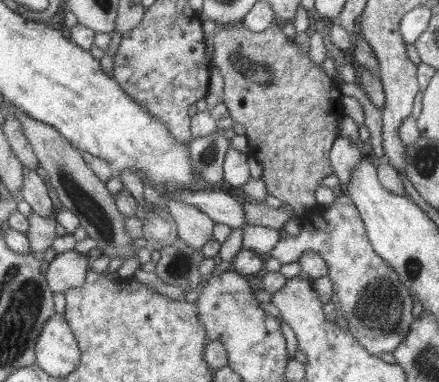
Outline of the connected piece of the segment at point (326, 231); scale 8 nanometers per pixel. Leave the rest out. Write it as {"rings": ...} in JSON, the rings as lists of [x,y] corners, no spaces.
{"rings":[[[346,193],[337,194],[335,201],[324,207],[316,205],[311,213],[297,217],[300,225],[300,233],[291,236],[281,229],[279,241],[271,249],[271,257],[278,259],[282,264],[298,261],[302,253],[307,251],[317,252],[328,265],[326,275],[332,281],[332,291],[335,291],[339,299],[339,308],[342,316],[348,321],[348,330],[353,337],[359,340],[359,344],[373,356],[380,357],[385,353],[393,353],[409,333],[413,321],[411,310],[413,309],[413,297],[408,289],[399,281],[397,272],[374,252],[371,242],[368,240],[366,229],[356,205]]]}

